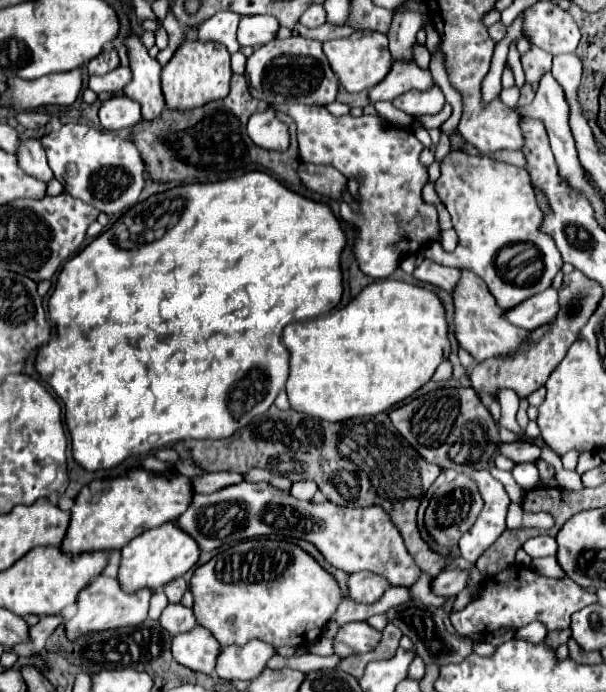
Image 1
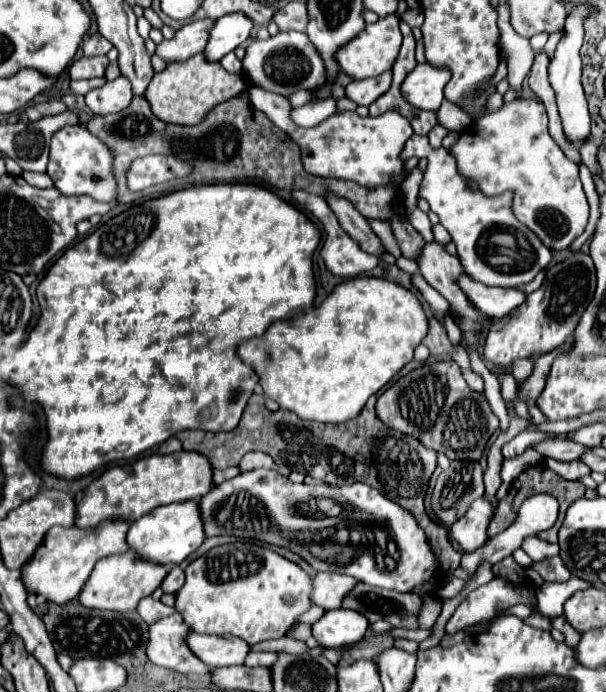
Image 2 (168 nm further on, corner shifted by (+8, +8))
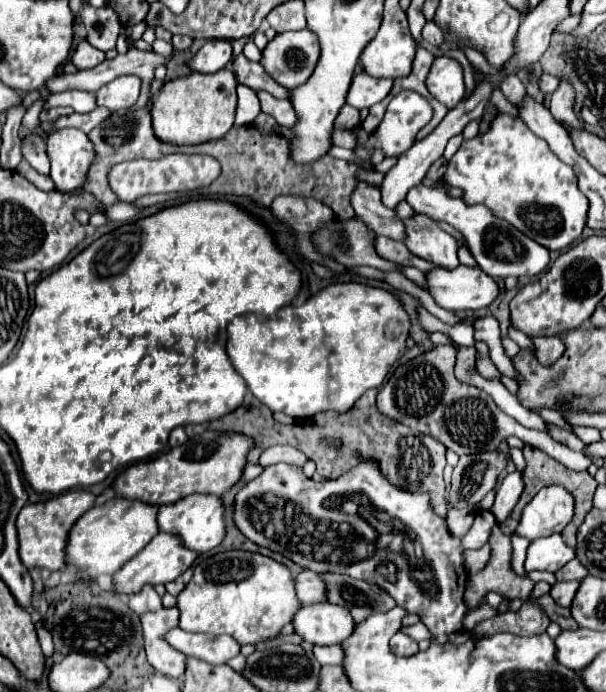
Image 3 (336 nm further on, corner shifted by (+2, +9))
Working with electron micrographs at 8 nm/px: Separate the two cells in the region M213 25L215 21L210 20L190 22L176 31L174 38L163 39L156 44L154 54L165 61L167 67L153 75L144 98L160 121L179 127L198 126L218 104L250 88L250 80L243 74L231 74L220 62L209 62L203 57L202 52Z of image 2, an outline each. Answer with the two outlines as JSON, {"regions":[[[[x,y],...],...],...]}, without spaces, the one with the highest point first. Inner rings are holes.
{"regions":[[[[210,20],[190,22],[176,31],[174,38],[163,39],[160,44],[156,44],[154,54],[167,65],[185,62],[203,52],[213,25],[215,21]]],[[[199,53],[185,62],[173,62],[161,73],[154,74],[144,98],[153,115],[160,121],[179,127],[198,126],[218,104],[234,98],[248,88],[250,80],[246,76],[231,74],[220,62],[209,62],[203,53]]]]}

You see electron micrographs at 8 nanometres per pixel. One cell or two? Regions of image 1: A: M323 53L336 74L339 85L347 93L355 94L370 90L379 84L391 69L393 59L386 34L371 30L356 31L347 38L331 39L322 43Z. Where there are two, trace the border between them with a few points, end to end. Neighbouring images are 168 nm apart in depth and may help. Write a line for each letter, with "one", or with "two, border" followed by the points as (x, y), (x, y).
A: one

